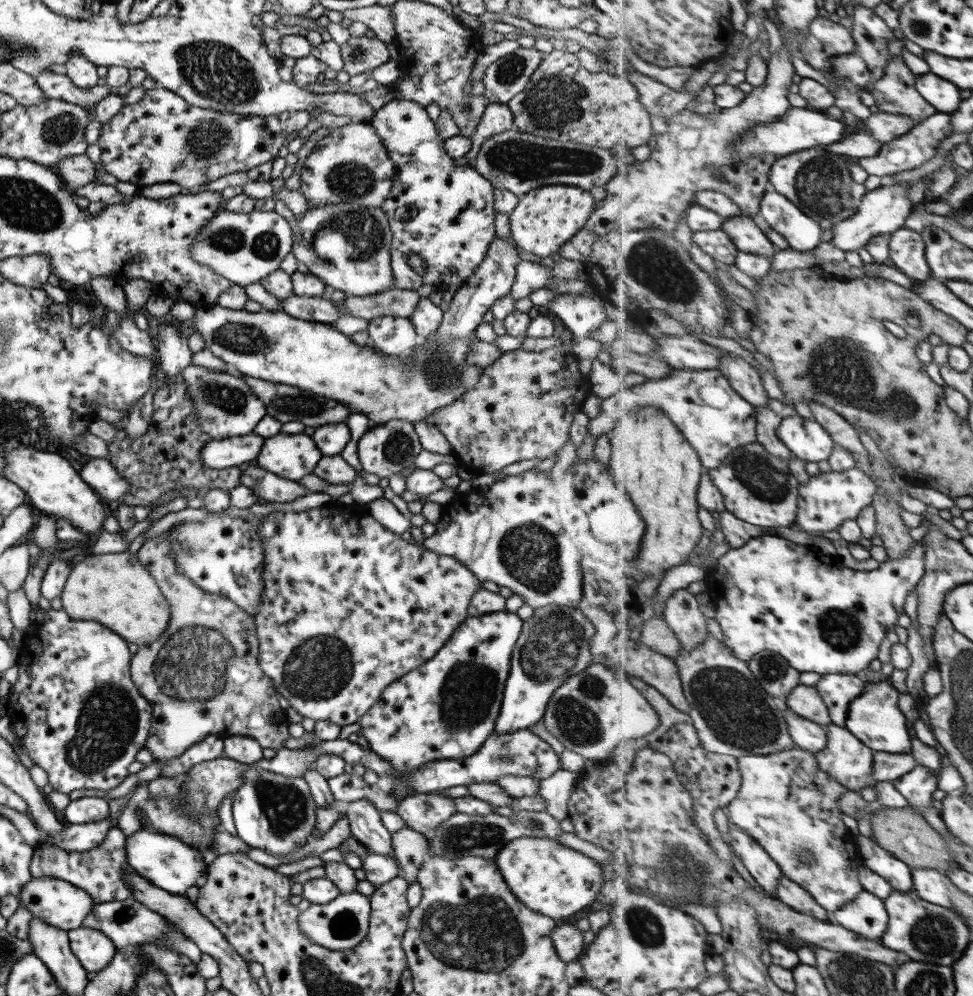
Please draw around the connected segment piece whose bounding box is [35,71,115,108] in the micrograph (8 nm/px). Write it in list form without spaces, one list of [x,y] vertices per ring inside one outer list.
[[[62,71],[41,72],[35,76],[35,84],[44,98],[56,99],[79,107],[95,107],[107,95],[114,93],[115,89],[105,86],[93,86],[89,90],[77,88],[65,77]]]

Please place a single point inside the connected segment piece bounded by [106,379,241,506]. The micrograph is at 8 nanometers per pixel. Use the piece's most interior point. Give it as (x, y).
(166, 457)

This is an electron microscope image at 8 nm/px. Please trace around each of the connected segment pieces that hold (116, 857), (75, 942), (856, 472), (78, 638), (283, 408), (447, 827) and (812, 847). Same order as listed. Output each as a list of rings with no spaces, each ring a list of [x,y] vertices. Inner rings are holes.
[[[114,826],[105,834],[99,846],[90,852],[65,852],[56,846],[41,845],[34,847],[29,870],[32,878],[53,876],[61,878],[69,884],[84,890],[92,898],[94,904],[120,901],[130,896],[130,886],[124,881],[126,862],[125,836]]]
[[[79,927],[66,933],[71,952],[86,972],[104,969],[115,954],[114,944],[98,930]]]
[[[853,467],[845,472],[830,471],[813,475],[809,482],[800,485],[797,521],[794,530],[805,533],[839,531],[847,520],[860,518],[861,512],[872,504],[880,488],[859,468]]]
[[[62,609],[42,610],[40,625],[30,631],[34,631],[39,637],[39,642],[37,642],[39,648],[33,649],[31,654],[43,654],[43,656],[21,656],[21,654],[17,654],[19,658],[16,661],[17,680],[10,686],[5,700],[5,716],[10,720],[12,731],[20,738],[20,744],[32,762],[46,772],[48,784],[52,790],[69,795],[71,790],[79,791],[79,788],[94,788],[104,791],[115,788],[128,775],[127,766],[135,761],[137,751],[144,748],[149,727],[153,721],[151,705],[140,695],[131,680],[129,674],[131,654],[129,654],[126,642],[118,634],[105,628],[100,622],[71,620]]]
[[[236,374],[236,376],[243,378],[246,385],[252,390],[252,393],[261,402],[265,403],[266,415],[275,418],[279,422],[301,421],[301,424],[304,424],[304,426],[315,428],[331,423],[345,423],[346,418],[351,414],[344,404],[336,400],[329,400],[323,396],[311,394],[308,390],[301,390],[296,386],[278,385],[241,374]]]
[[[541,811],[535,813],[535,817],[526,817],[515,812],[511,816],[491,813],[487,816],[455,813],[444,820],[435,830],[433,836],[427,836],[428,856],[440,855],[447,858],[459,858],[462,856],[476,856],[493,859],[500,848],[506,842],[523,836],[533,838],[555,839],[562,834],[559,821],[552,816],[545,816]]]
[[[801,747],[780,753],[744,756],[738,759],[738,763],[742,772],[742,787],[738,797],[725,809],[727,818],[748,835],[754,836],[781,867],[784,875],[806,888],[823,908],[835,912],[859,897],[864,892],[864,886],[858,868],[864,865],[864,859],[843,822],[844,812],[840,806],[848,788],[820,767],[816,754]],[[802,852],[810,852],[814,861],[802,861]]]

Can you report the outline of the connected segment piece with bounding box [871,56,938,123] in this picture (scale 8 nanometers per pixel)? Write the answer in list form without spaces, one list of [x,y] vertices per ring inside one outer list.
[[[894,57],[885,67],[885,77],[875,83],[871,92],[876,107],[880,112],[913,117],[917,123],[923,123],[938,111],[917,92],[915,82],[915,74],[904,58]]]

